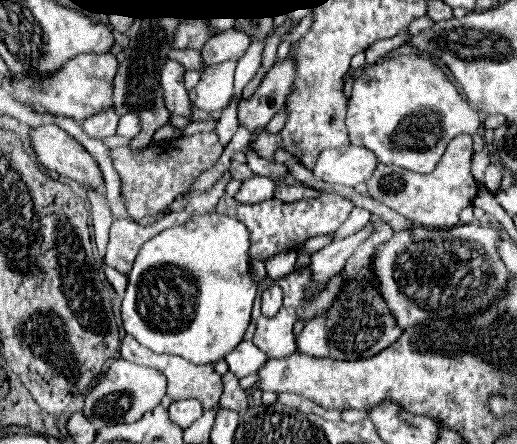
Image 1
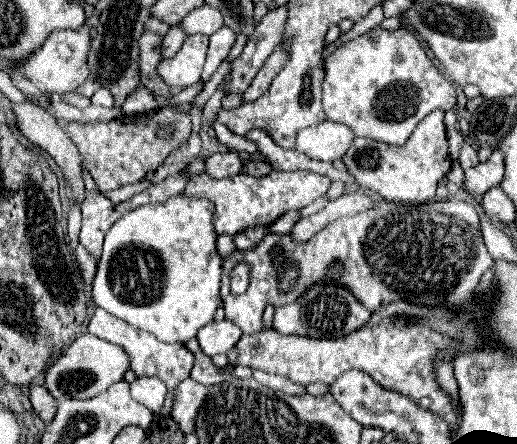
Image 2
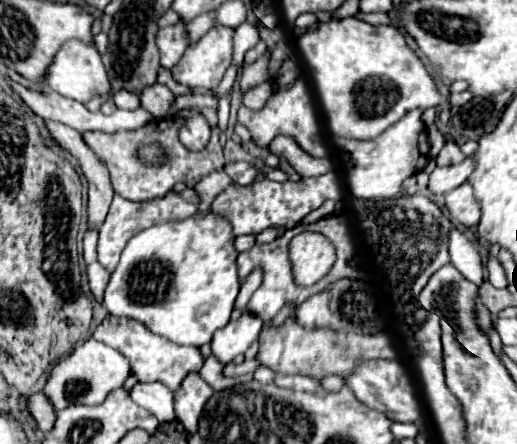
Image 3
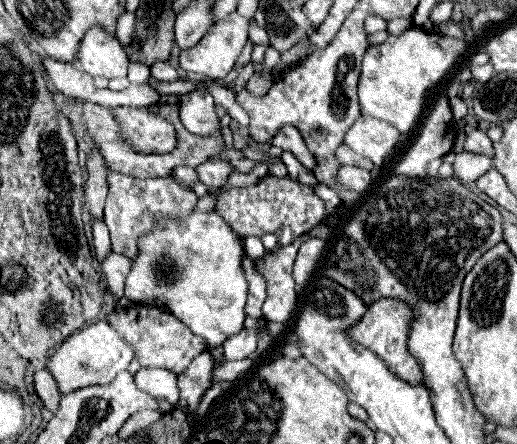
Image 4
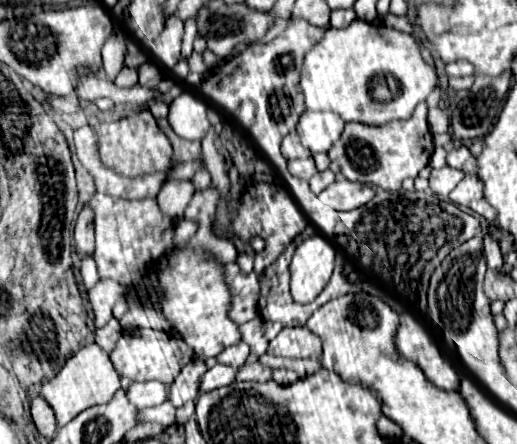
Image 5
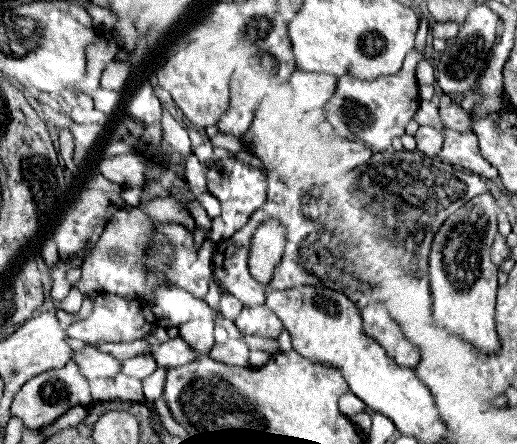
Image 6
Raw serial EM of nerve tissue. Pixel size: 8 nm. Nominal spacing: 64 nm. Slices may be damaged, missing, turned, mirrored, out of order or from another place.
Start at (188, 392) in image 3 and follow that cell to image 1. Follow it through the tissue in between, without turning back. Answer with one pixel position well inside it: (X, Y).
(227, 423)

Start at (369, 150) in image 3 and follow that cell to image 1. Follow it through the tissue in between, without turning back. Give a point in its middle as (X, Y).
(431, 201)

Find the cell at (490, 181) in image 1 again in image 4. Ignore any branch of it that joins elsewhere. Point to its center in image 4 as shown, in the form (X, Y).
(479, 143)

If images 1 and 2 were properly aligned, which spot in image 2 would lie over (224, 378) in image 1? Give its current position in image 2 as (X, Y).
(195, 353)

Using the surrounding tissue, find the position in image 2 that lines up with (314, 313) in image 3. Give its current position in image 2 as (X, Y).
(291, 327)

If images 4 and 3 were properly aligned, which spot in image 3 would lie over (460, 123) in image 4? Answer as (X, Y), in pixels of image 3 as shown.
(436, 140)

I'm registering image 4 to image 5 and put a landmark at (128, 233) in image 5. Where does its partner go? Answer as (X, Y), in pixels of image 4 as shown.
(138, 211)

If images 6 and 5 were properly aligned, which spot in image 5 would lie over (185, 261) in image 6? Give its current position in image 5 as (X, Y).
(229, 299)

